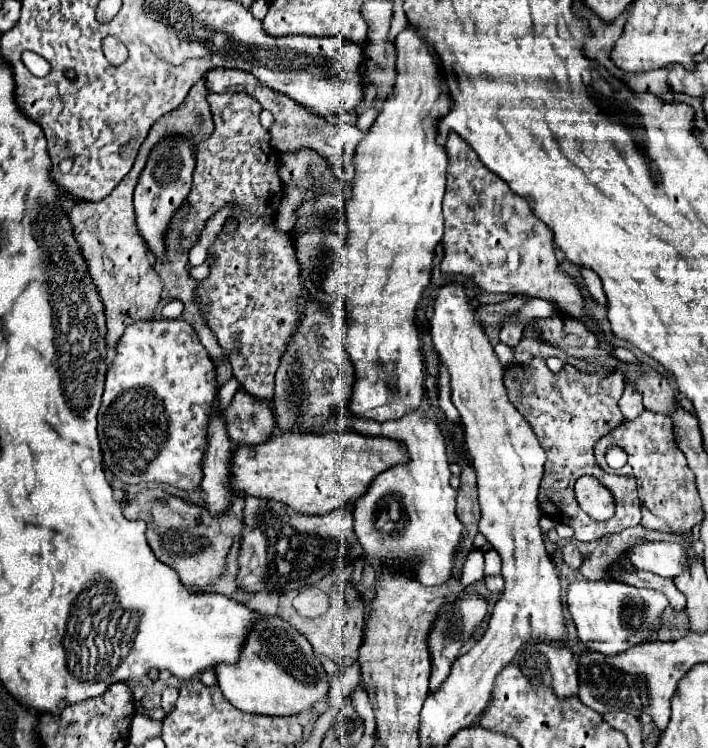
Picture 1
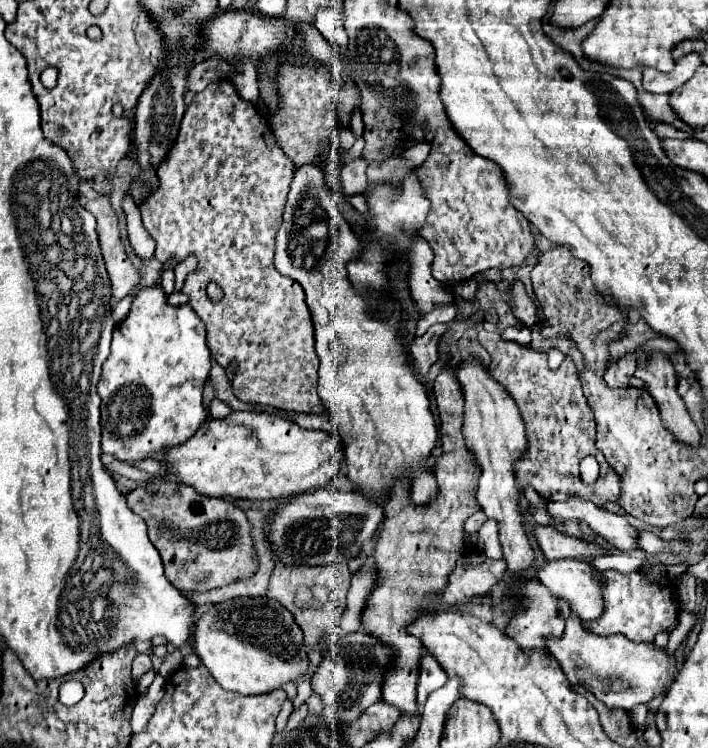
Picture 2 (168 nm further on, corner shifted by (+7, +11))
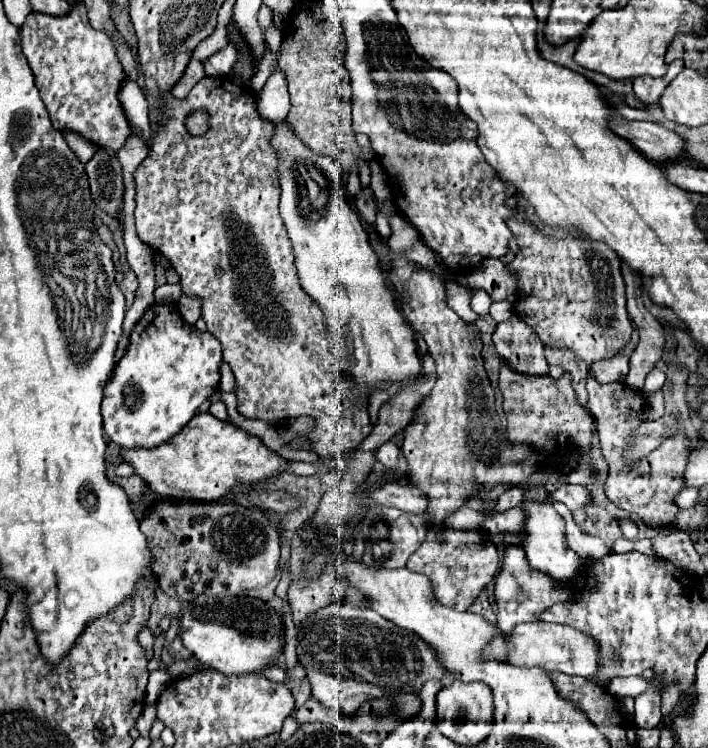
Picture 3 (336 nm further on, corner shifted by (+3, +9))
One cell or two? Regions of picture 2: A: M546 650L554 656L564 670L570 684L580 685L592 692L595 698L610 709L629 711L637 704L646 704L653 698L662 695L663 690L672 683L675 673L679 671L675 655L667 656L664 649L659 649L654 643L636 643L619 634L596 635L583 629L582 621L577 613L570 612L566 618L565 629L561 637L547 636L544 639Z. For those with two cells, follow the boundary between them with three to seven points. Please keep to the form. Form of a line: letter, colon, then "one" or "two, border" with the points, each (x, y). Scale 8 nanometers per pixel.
A: one

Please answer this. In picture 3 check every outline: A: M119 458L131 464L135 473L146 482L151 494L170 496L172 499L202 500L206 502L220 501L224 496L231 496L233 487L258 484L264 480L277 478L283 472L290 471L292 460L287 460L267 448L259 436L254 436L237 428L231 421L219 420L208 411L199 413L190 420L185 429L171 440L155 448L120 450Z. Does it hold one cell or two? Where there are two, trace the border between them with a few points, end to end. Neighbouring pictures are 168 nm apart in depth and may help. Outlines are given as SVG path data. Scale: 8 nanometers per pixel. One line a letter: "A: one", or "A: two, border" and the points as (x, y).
A: one

